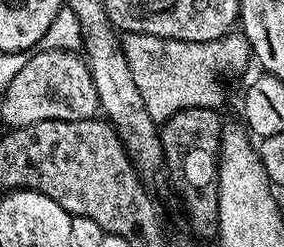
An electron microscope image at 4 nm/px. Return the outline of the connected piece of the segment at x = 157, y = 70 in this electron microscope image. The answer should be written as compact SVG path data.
M123 33L119 37L120 50L123 53L132 47L137 49L134 60L128 61L132 72L132 79L136 85L139 101L144 101L142 110L165 121L172 118L176 113L188 107L198 109L220 108L226 102L226 92L216 90L216 82L222 84L223 90L227 91L233 85L234 79L228 75L228 33L221 38L209 42L187 42L180 38L163 38L158 35Z

